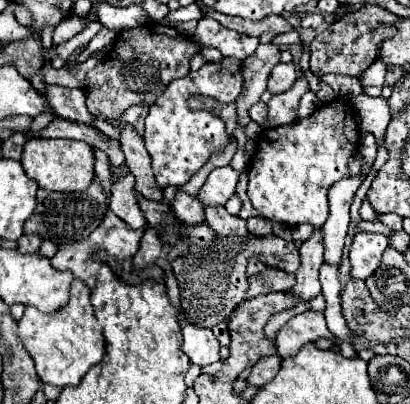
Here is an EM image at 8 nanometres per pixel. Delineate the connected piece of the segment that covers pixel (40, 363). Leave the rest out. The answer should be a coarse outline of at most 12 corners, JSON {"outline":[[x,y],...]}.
{"outline":[[72,281],[70,303],[26,307],[18,337],[38,377],[78,385],[104,357],[90,289]]}

